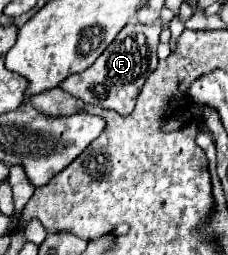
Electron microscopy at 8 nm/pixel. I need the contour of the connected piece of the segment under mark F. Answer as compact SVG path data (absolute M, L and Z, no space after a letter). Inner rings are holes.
M128 22L120 34L114 38L114 42L98 56L98 60L86 68L82 74L68 76L60 88L68 90L76 98L82 98L86 104L96 104L100 108L116 110L118 114L130 114L134 110L134 102L148 80L148 74L156 70L158 56L156 46L160 38L160 24L144 26L140 22Z

